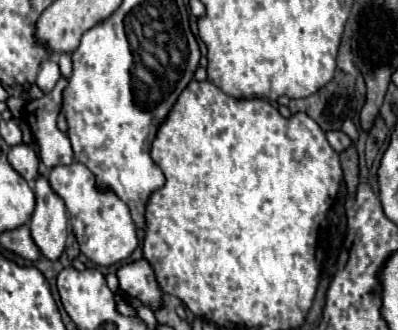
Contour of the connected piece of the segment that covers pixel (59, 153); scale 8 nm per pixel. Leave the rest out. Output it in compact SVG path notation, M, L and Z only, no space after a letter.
M60 79L54 91L26 103L24 113L22 113L38 143L40 159L48 169L56 165L72 163L70 139L66 133L58 131L56 127L56 117L58 117L58 111L61 110L64 87L66 87L66 79Z

